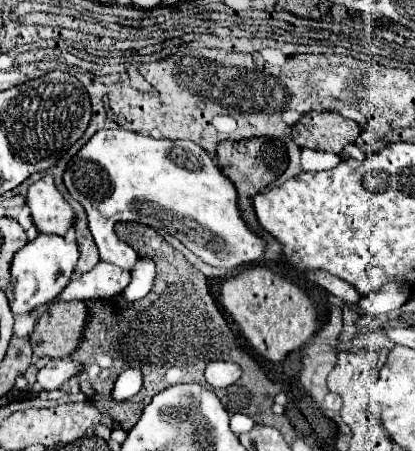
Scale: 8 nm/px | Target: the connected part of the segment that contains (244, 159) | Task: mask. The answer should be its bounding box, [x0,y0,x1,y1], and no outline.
[217,137,287,239]

